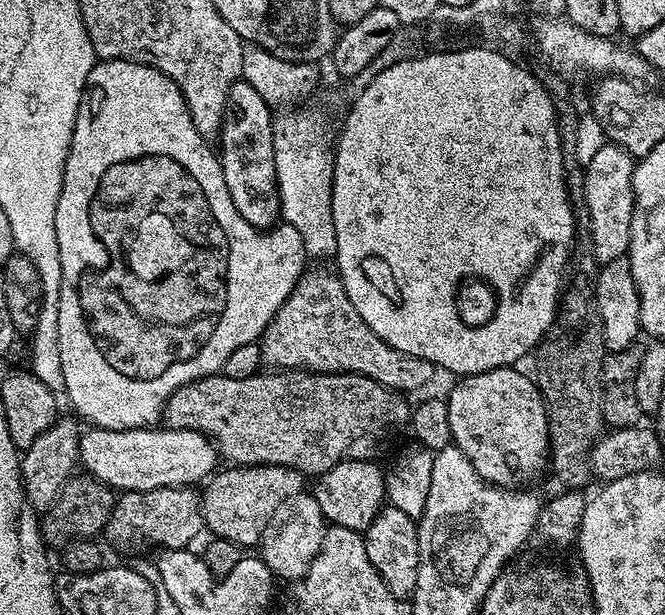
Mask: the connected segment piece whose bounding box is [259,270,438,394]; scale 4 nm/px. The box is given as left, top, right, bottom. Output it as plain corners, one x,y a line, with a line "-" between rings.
305,271
304,275
296,282
296,289
286,298
286,302
276,312
275,318
268,323
268,329
265,330
262,339
259,341
260,353
263,356
263,363
272,370
307,370
310,372
353,372
359,376
366,378
374,378
374,382
378,382
382,386
394,389
395,392
401,394
409,394
408,392
416,392
419,388
424,388
432,380
432,375
438,372
438,369
431,360
423,360
422,358
414,358
408,352
399,352
394,350
392,344
387,344
384,337
374,334
374,330
370,330
370,326
366,326
366,322
362,320
362,314
354,308
354,302
350,302
350,298
344,289
344,283
340,281
339,275
335,271
332,272
312,272

